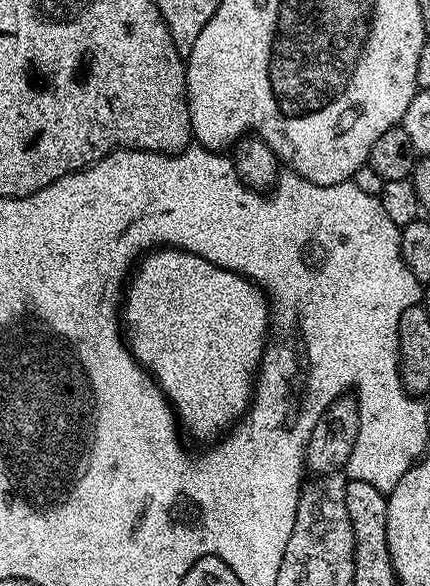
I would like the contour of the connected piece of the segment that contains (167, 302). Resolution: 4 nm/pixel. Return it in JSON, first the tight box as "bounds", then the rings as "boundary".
{"bounds":[121,247,269,443],"boundary":[[[160,247],[146,254],[134,266],[133,272],[130,274],[125,286],[125,300],[121,305],[121,329],[125,334],[125,344],[131,350],[131,354],[135,356],[135,360],[155,378],[155,381],[159,384],[159,388],[167,396],[172,409],[175,410],[178,424],[186,432],[188,429],[197,440],[207,441],[203,443],[214,442],[220,435],[226,434],[231,426],[240,420],[243,414],[251,408],[253,398],[251,376],[258,371],[259,364],[263,361],[263,348],[266,347],[267,341],[269,345],[269,298],[254,281],[243,277],[239,273],[217,267],[213,263],[209,263],[209,259],[201,259],[197,255],[187,253],[183,249]]]}

